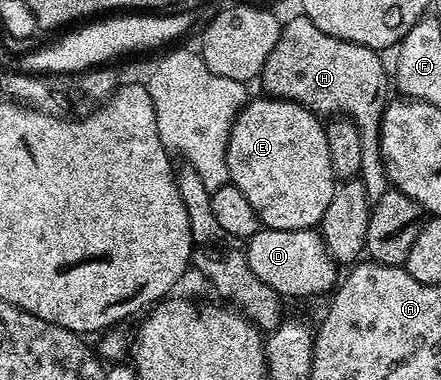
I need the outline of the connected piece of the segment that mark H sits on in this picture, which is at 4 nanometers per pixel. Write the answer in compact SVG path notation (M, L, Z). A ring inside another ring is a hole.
M304 16L286 21L281 35L267 56L259 75L259 83L270 98L298 102L318 116L344 116L357 125L363 144L363 160L359 181L367 188L370 203L377 202L391 183L381 155L381 118L391 101L391 76L383 68L378 51L370 46L348 42L331 36Z

